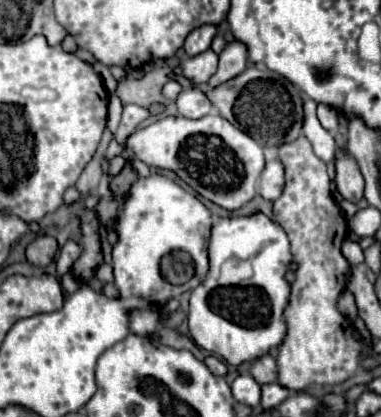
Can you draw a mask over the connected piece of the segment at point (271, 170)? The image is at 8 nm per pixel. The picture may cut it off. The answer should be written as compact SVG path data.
M267 161L265 169L261 173L261 197L275 201L283 193L283 183L285 183L285 167L283 163Z

